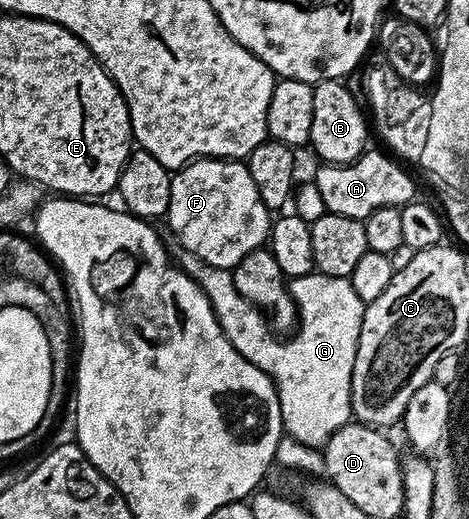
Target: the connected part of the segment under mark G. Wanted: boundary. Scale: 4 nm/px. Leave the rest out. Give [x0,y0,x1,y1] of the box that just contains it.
[167,241,366,448]

